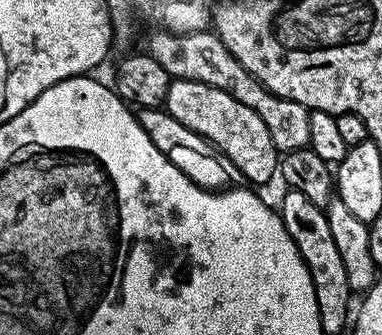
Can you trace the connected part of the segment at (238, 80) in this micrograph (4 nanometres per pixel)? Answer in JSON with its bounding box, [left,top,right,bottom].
[147,29,311,153]

